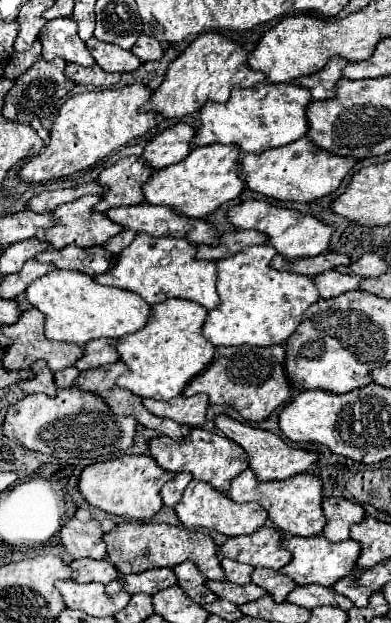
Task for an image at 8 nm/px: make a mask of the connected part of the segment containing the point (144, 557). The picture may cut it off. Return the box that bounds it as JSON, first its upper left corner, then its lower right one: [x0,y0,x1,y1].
[104,523,224,581]

